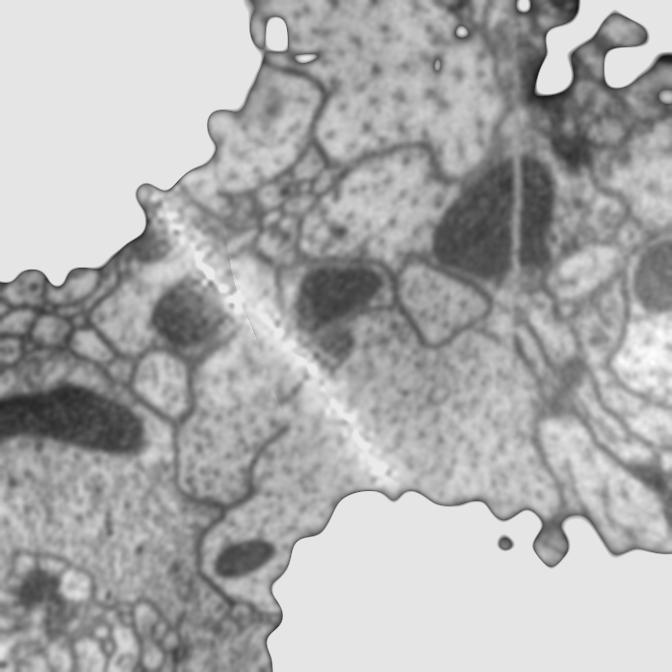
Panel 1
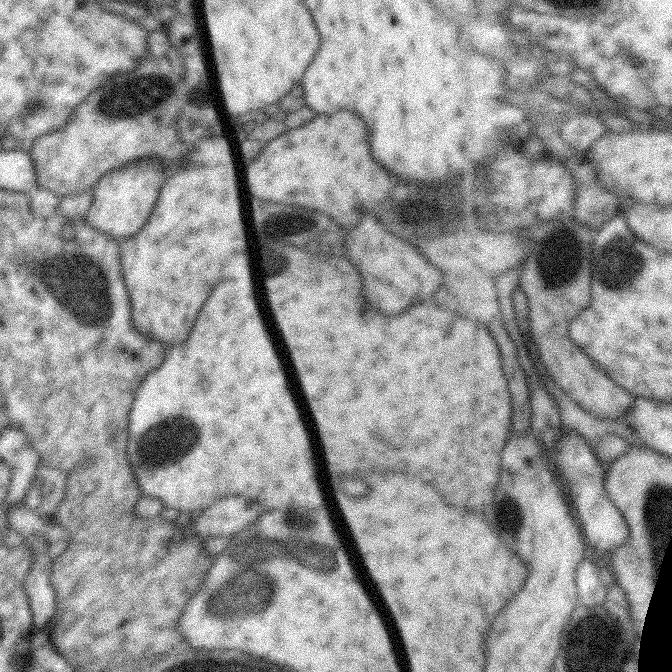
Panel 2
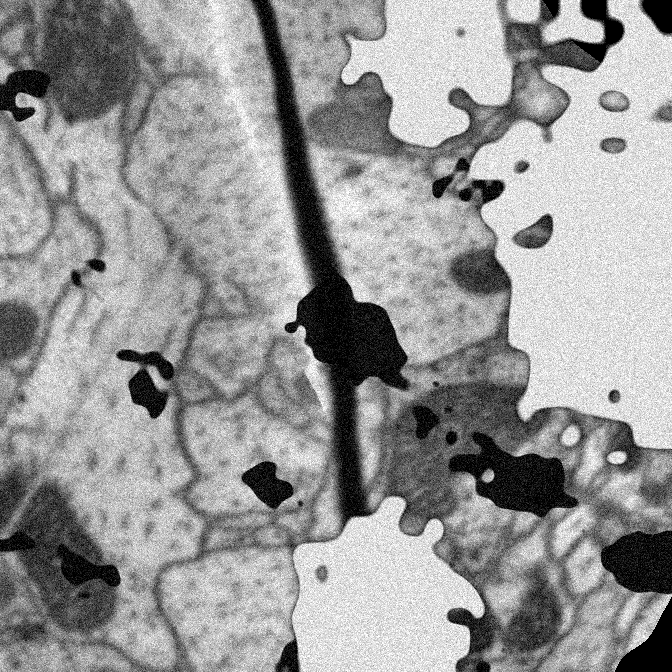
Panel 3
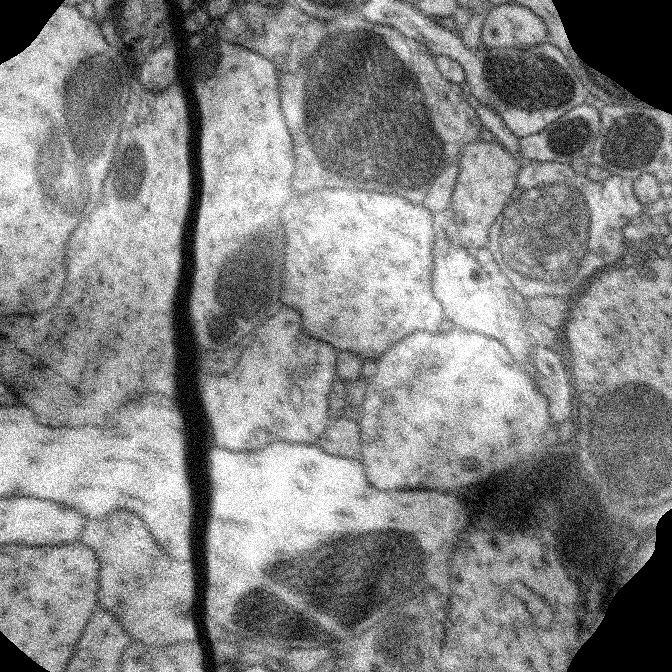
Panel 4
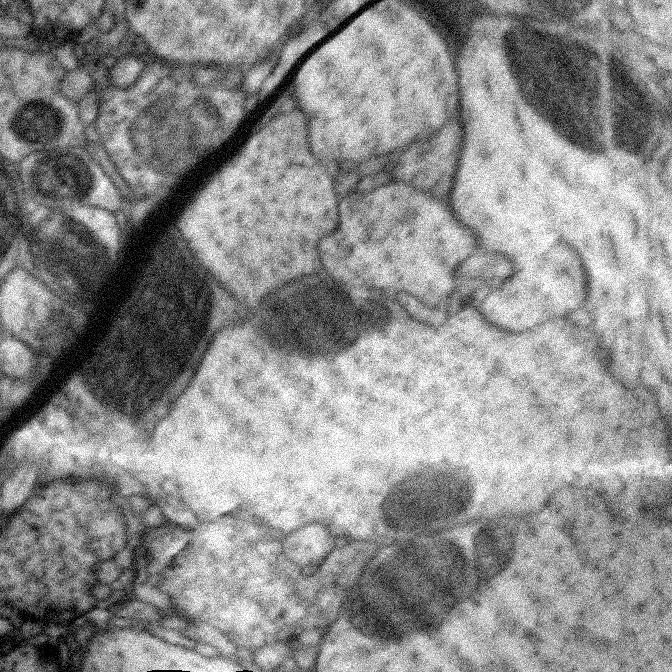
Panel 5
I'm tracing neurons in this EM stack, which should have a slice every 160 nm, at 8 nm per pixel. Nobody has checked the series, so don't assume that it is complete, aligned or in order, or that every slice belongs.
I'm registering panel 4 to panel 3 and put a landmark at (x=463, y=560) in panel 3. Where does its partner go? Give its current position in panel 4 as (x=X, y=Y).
(x=492, y=133)

